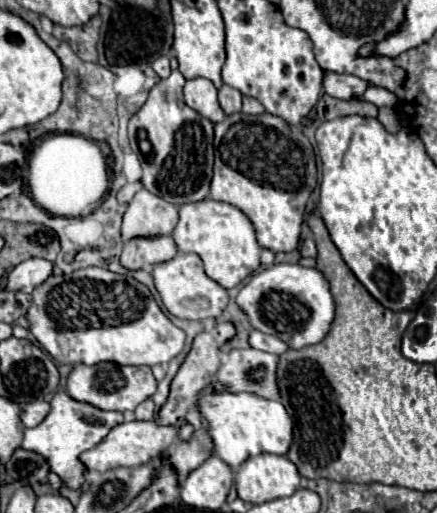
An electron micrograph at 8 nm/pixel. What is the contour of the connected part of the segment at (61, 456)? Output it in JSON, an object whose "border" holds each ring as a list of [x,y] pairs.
{"border":[[[61,391],[51,399],[49,415],[37,427],[25,429],[25,443],[21,447],[25,447],[25,451],[33,451],[41,455],[49,463],[49,469],[57,473],[69,489],[81,489],[85,483],[87,467],[81,463],[79,455],[95,447],[119,423],[123,423],[121,413],[101,411],[101,409],[95,409],[93,405],[73,401],[65,391]]]}

